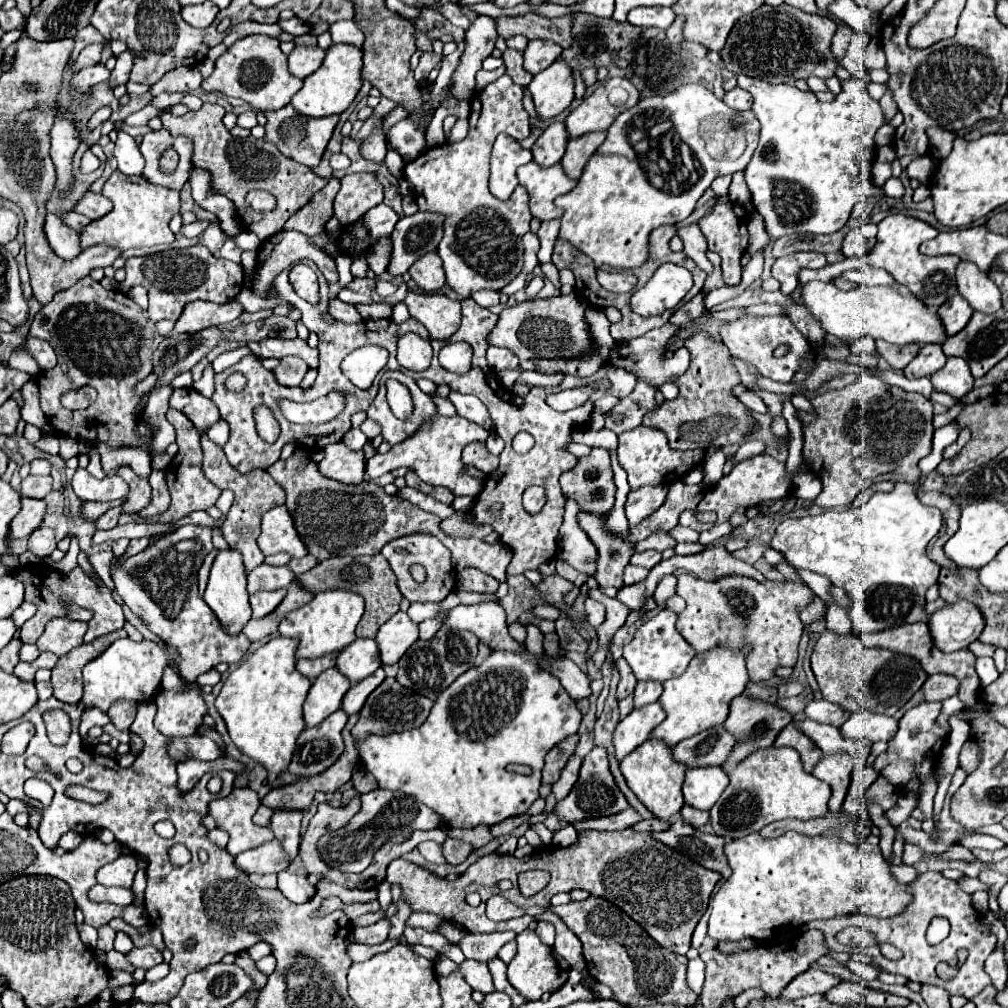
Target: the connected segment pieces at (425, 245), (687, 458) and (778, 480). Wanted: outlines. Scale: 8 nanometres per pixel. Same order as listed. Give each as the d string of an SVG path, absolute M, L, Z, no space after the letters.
M414 213L412 217L402 217L392 231L392 259L388 273L394 277L404 275L412 263L430 251L436 251L442 239L442 215L436 213Z
M636 427L632 431L626 431L618 435L618 461L628 473L628 485L630 489L640 489L644 485L672 485L674 481L680 481L690 469L700 465L704 459L704 451L692 449L692 451L676 451L668 445L668 439L658 429L650 427Z
M756 455L752 459L746 459L746 461L738 463L728 475L724 475L712 487L712 491L706 491L702 501L698 503L698 509L700 507L710 507L710 511L718 513L718 523L724 523L736 513L738 507L750 509L750 507L756 507L756 505L760 505L764 501L782 499L782 497L786 497L790 493L790 487L792 487L792 481L786 475L784 463L776 461L770 455Z

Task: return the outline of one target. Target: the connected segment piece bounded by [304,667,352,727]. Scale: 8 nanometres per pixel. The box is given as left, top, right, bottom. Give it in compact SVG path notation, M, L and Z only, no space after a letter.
M334 667L324 671L310 687L304 701L304 723L306 727L320 725L328 715L338 711L344 693L350 689L350 681L340 675Z

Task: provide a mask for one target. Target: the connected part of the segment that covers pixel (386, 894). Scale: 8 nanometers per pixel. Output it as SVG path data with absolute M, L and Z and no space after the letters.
M382 883L382 885L380 885L380 889L378 889L378 901L380 901L382 913L386 915L386 909L388 909L390 903L392 903L392 895L390 895L390 887L388 887L388 883Z

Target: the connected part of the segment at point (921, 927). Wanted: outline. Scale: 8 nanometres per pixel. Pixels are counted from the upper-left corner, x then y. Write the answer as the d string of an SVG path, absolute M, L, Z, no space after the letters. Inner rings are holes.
M920 873L912 883L908 883L908 891L912 893L912 903L894 917L888 919L880 919L880 917L872 917L872 915L862 915L862 913L852 913L852 915L840 915L840 917L832 917L832 919L822 919L822 921L812 921L808 923L804 929L820 929L824 933L824 945L832 951L846 951L846 953L866 953L870 955L884 971L894 973L894 975L904 975L910 981L916 983L930 983L930 985L938 985L942 989L946 989L950 995L962 995L966 999L976 997L984 987L992 985L992 979L986 975L984 971L984 961L986 957L994 951L996 947L996 935L990 933L986 927L978 927L978 913L972 911L970 905L970 895L960 891L956 887L954 881L942 877L940 873ZM932 917L946 917L952 925L950 935L938 943L938 945L930 945L926 943L926 929ZM850 925L860 925L866 927L868 931L874 933L876 937L876 945L874 947L850 947L850 945L842 945L836 941L836 933L842 931L844 927ZM880 945L894 945L898 951L902 951L900 959L886 959L880 951ZM958 949L968 949L968 961L960 967L958 975L952 981L942 981L936 975L936 965L940 961L946 961L946 955L956 955Z

